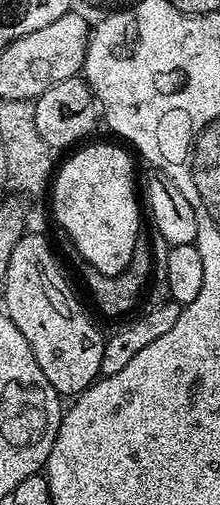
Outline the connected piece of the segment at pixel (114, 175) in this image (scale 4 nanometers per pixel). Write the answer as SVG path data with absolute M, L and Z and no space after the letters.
M85 144L80 147L85 147L85 149L77 148L75 150L77 153L65 165L63 162L55 170L54 180L50 185L51 216L52 213L56 216L56 221L64 228L65 235L72 240L73 247L80 252L81 259L85 261L83 264L87 268L98 270L102 275L118 275L122 272L134 255L136 242L142 237L142 233L140 233L142 205L138 200L138 181L136 185L135 179L132 178L133 154L123 144L115 144Z

